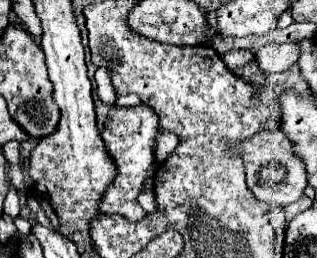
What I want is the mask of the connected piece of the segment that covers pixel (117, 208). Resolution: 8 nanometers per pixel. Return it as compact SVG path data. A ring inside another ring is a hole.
M146 104L134 106L134 108L114 108L104 122L102 130L102 140L108 156L116 164L116 178L114 182L104 190L104 196L100 198L98 210L102 214L122 214L130 220L140 220L146 216L146 212L138 206L136 196L142 190L142 184L148 176L152 176L154 168L154 138L158 136L160 126L158 126L158 116L146 108Z

